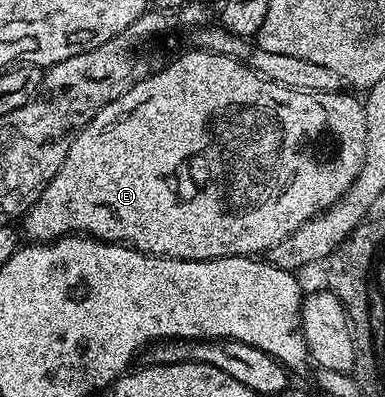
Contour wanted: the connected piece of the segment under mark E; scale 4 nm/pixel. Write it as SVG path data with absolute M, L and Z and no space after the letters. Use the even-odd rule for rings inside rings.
M194 49L179 55L168 67L134 83L125 94L105 105L80 129L65 153L61 169L49 181L47 188L39 194L39 200L22 216L21 231L28 240L49 243L63 235L82 233L92 239L106 239L108 243L125 243L150 255L170 259L220 259L230 255L262 256L273 245L285 241L289 233L301 229L307 221L322 211L328 211L353 185L365 157L365 113L362 102L343 91L333 93L301 93L297 89L285 89L264 75L259 75L244 60L228 55L218 55L206 49ZM315 147L327 147L327 155L319 155Z

